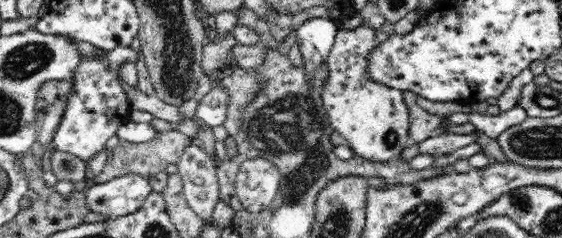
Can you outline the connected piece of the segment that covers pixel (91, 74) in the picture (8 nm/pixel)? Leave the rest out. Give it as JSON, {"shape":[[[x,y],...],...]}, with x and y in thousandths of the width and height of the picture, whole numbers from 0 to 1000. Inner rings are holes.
{"shape":[[[212,193],[201,210],[185,210],[187,265],[173,248],[144,235],[141,277],[128,328],[133,332],[123,433],[109,513],[93,580],[93,626],[137,655],[157,685],[162,655],[187,622],[187,597],[205,571],[214,525],[230,504],[233,437],[226,424],[226,387],[217,374],[217,319],[212,273],[219,261],[242,265],[244,235],[231,193]]]}

